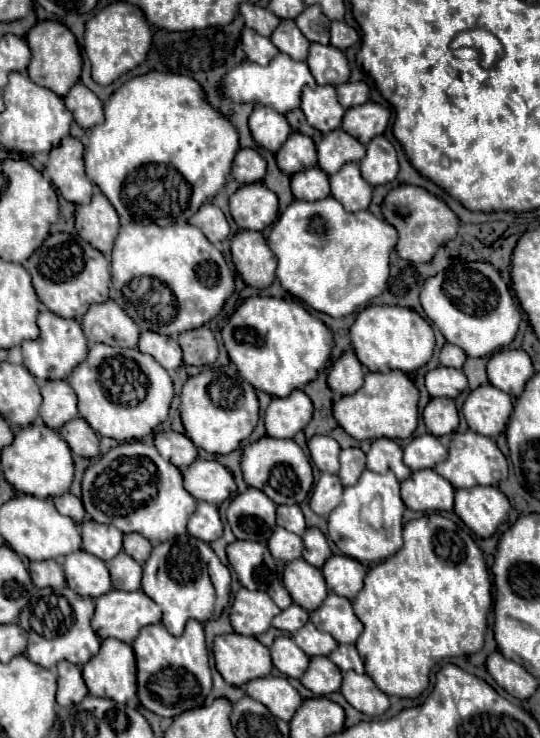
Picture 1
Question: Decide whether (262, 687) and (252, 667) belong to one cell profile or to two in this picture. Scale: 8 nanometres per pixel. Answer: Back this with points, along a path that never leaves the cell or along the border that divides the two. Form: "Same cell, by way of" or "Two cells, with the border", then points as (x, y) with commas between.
Two cells, with the border (243, 688), (244, 685), (247, 684), (247, 682), (250, 682), (251, 680), (256, 680), (257, 678), (264, 678), (265, 676), (270, 676), (274, 673)

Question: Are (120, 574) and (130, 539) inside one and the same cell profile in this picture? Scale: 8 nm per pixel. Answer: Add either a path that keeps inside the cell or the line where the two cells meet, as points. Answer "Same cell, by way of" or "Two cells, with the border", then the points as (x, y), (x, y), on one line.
Two cells, with the border (122, 551), (125, 551), (129, 556), (131, 556), (131, 558), (133, 558), (133, 560), (136, 560), (139, 564), (142, 565)

